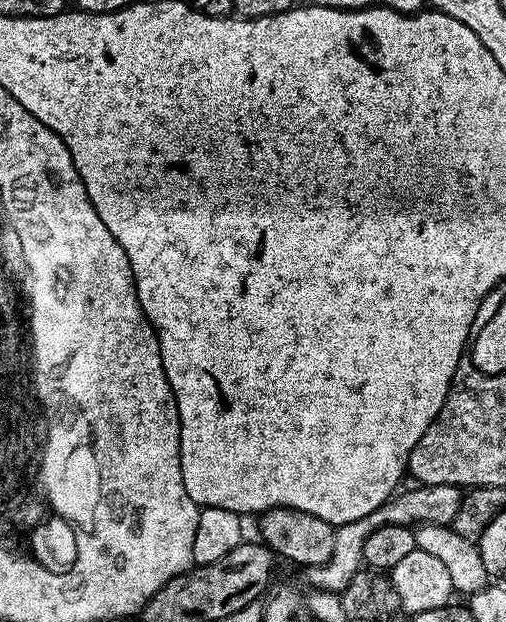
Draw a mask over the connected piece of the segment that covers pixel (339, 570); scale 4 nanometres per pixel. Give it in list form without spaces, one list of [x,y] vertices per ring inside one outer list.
[[[417,484],[416,489],[397,492],[382,507],[378,507],[370,515],[358,519],[354,523],[335,526],[334,551],[330,551],[330,559],[321,565],[307,566],[307,584],[313,589],[325,591],[343,591],[346,583],[354,579],[356,573],[361,572],[364,565],[362,547],[366,544],[366,535],[370,531],[378,531],[383,525],[406,525],[417,527],[419,525],[444,525],[451,526],[458,507],[462,507],[464,493],[458,485],[422,485]]]

